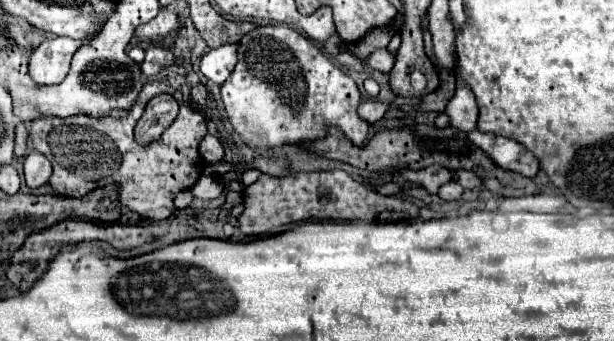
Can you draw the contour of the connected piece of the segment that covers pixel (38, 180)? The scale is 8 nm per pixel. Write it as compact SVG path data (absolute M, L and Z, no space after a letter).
M32 151L30 155L26 155L24 179L30 189L36 189L36 187L48 183L50 173L52 173L52 165L50 165L50 161L46 161L46 157L42 157L38 151Z

